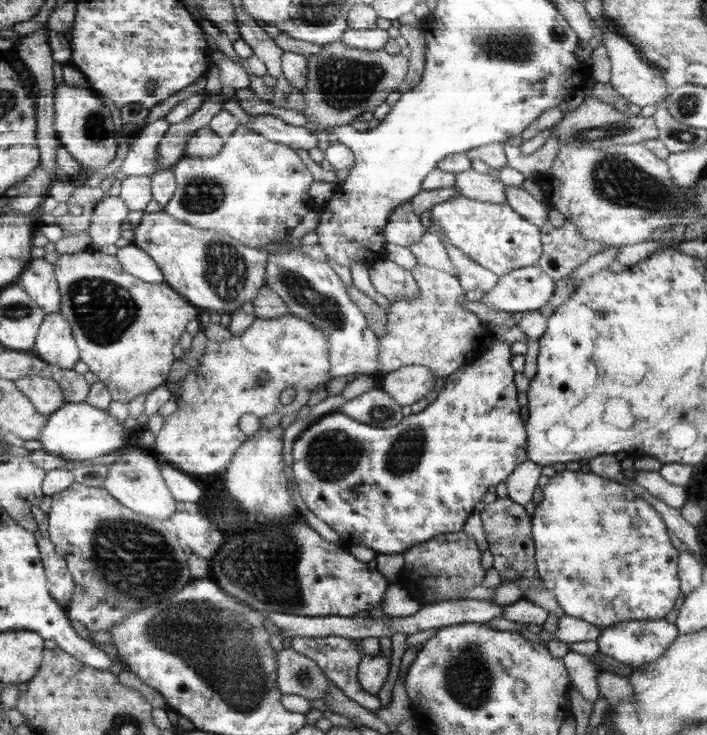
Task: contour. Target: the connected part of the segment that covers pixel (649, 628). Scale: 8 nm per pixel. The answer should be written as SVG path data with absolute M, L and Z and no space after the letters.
M623 620L615 622L608 628L601 629L597 638L599 649L606 656L611 656L618 662L623 662L631 667L638 667L658 660L669 649L669 646L679 635L674 623L660 620Z

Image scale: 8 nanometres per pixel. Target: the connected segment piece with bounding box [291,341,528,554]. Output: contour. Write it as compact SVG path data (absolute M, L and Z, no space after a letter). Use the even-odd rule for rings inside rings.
M494 342L476 360L466 364L459 371L455 371L453 375L446 378L444 389L438 393L437 399L422 412L411 413L396 426L387 429L362 423L338 410L324 415L314 425L310 425L302 432L292 446L291 467L295 480L294 486L298 487L300 498L307 504L308 509L320 520L326 522L334 532L337 532L341 538L341 544L346 544L348 547L350 545L366 546L379 554L402 554L417 544L425 543L439 535L461 532L466 519L474 510L474 504L482 500L482 496L488 492L488 488L504 482L516 468L528 459L526 456L527 430L524 430L524 420L520 418L520 406L516 400L516 394L518 394L516 386L514 386L516 370L513 368L512 359L511 346L508 343Z

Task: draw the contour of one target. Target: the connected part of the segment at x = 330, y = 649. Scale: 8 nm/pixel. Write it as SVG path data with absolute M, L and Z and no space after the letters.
M299 636L291 638L291 647L300 654L309 656L316 661L331 682L333 682L348 698L354 699L364 708L374 712L381 706L380 699L376 695L371 695L367 690L362 688L357 677L359 662L361 661L361 652L355 643L355 639L343 636L327 636L308 638L307 636Z

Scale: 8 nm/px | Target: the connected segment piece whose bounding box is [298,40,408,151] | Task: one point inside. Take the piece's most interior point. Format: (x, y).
(343, 83)

